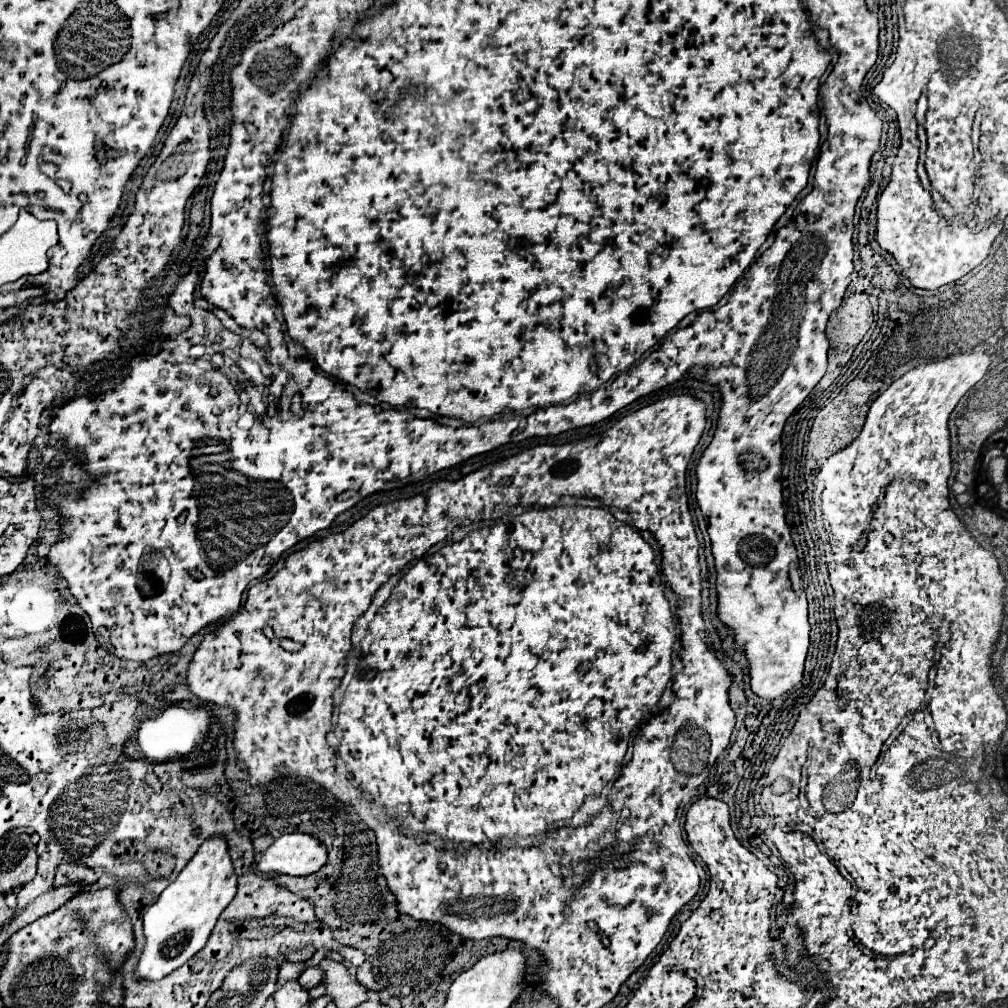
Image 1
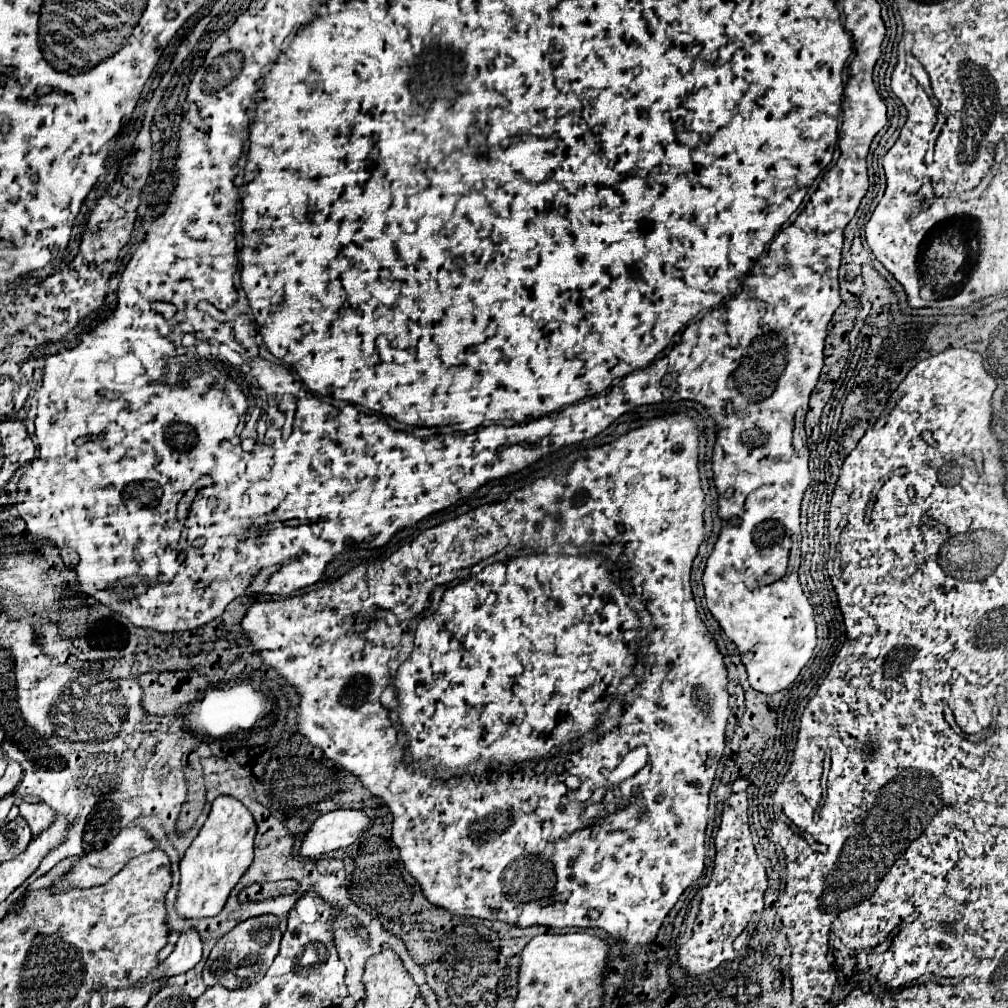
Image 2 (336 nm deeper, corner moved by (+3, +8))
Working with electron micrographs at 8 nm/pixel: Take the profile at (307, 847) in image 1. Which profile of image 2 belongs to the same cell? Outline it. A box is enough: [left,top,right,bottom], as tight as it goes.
[298,810,370,858]

